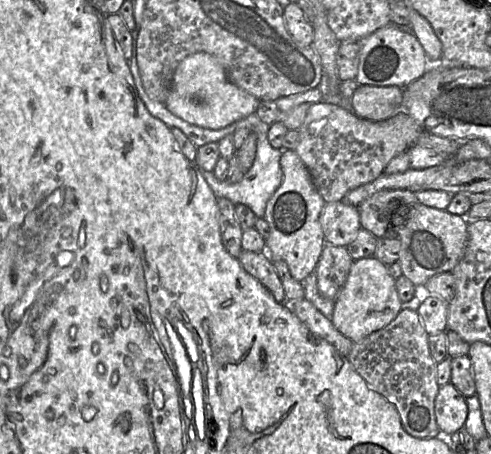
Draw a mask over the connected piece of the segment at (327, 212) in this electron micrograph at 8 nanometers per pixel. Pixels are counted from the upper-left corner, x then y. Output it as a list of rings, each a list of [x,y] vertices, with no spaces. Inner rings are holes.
[[[343,201],[325,203],[320,224],[326,244],[346,247],[361,229],[359,209]]]

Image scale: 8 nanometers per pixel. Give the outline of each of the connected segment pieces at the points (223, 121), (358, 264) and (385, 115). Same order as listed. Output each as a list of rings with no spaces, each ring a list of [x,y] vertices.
[[[198,52],[187,56],[177,66],[172,78],[171,92],[164,105],[172,114],[190,124],[219,130],[255,113],[260,102],[231,83],[215,57]]]
[[[374,256],[366,257],[352,263],[347,280],[334,301],[331,322],[340,333],[355,343],[388,325],[402,308],[396,280],[390,275],[388,266]]]
[[[359,85],[354,92],[350,109],[359,118],[384,121],[399,113],[402,108],[403,88]]]

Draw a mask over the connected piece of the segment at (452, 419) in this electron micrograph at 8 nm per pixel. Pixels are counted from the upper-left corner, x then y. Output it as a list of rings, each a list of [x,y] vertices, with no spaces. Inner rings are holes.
[[[451,382],[439,388],[434,409],[441,431],[451,435],[464,427],[468,415],[466,398]]]

